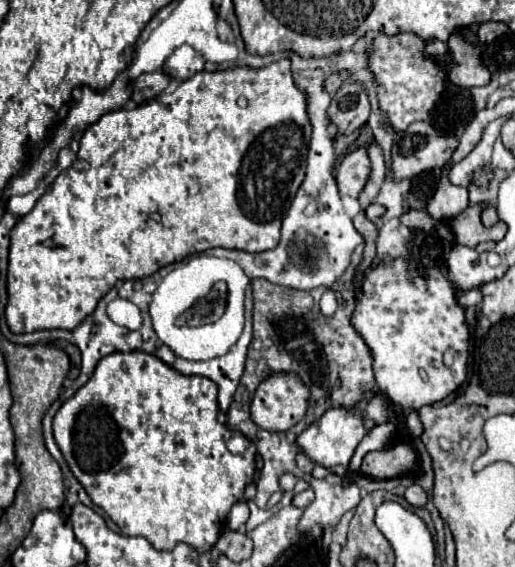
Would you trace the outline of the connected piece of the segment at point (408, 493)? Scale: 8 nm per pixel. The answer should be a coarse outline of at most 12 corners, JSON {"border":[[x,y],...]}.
{"border":[[419,484],[405,490],[411,506],[425,506],[427,494]]}

